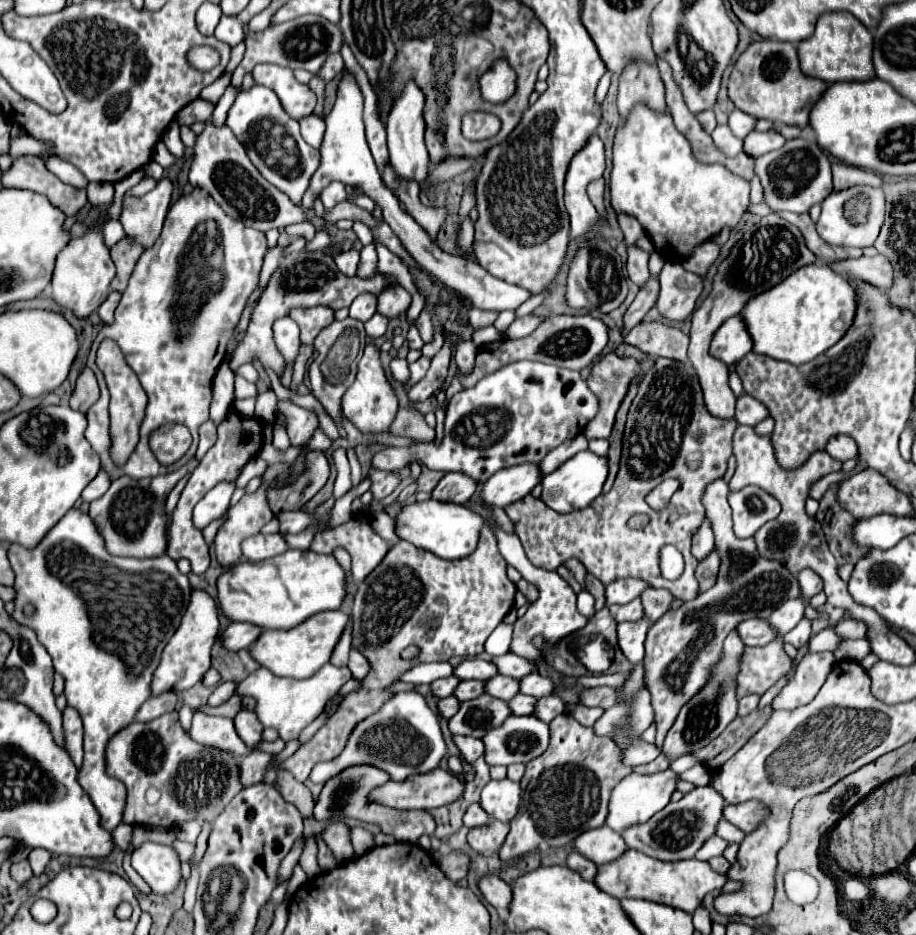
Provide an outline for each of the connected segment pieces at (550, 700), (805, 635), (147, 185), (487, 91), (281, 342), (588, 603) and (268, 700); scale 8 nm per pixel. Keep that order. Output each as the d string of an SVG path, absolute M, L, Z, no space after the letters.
M548 695L548 697L538 699L536 709L534 709L534 713L532 713L532 715L534 715L536 719L544 721L544 723L550 723L550 721L552 721L556 715L564 713L564 709L566 709L566 703L564 703L560 697Z
M802 619L788 635L786 635L786 643L792 643L794 647L802 647L806 641L810 639L810 621L808 619Z
M144 177L136 187L132 187L132 191L130 191L128 195L132 195L132 197L140 197L140 195L148 193L156 183L158 183L158 181L156 181L154 177Z
M498 59L478 79L480 95L488 103L504 103L516 91L516 71L506 59Z
M284 317L274 323L274 341L278 351L284 355L286 363L294 361L298 357L298 347L300 347L300 329L294 319Z
M582 591L578 595L578 611L584 615L584 617L592 617L596 613L594 609L594 597L588 593L588 591Z
M326 663L326 667L322 667L320 671L316 671L310 679L278 679L276 675L272 675L270 671L266 671L264 667L256 669L254 673L250 673L240 685L238 685L238 693L244 695L252 695L256 699L256 715L260 719L262 725L270 725L278 731L280 739L290 741L290 739L298 739L300 731L316 719L316 715L320 715L326 705L326 699L334 697L342 687L342 683L346 683L350 677L348 667L334 667L332 663Z

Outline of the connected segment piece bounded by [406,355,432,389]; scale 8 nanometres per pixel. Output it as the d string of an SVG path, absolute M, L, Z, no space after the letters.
M420 357L418 361L414 361L414 363L410 363L410 371L412 371L412 377L406 381L406 389L410 389L418 379L422 379L424 375L426 375L426 371L428 371L428 367L430 367L430 357Z

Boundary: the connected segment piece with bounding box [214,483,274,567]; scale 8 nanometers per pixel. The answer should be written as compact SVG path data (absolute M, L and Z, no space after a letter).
M262 483L256 493L244 495L236 505L230 507L228 519L218 529L218 535L214 539L220 565L226 567L236 563L242 557L242 541L250 535L260 533L262 527L274 517L266 501L266 485L268 483Z

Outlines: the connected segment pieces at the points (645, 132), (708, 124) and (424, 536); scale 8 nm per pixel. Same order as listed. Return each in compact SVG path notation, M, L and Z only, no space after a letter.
M646 103L632 107L624 125L618 127L612 147L612 171L610 171L610 205L616 213L636 217L642 229L648 233L654 249L664 261L682 263L694 251L694 247L716 237L724 227L734 229L750 205L750 183L738 179L722 165L706 165L696 161L688 139L674 127L668 111L652 111Z
M712 109L702 111L702 113L698 113L696 117L698 117L698 121L702 123L702 127L704 127L708 133L714 131L714 127L716 127L716 117L714 117L714 111L712 111Z
M422 501L410 503L400 509L396 515L396 535L424 551L432 551L442 559L462 559L470 555L478 543L478 535L482 529L482 517L468 509L466 505L444 503L444 501Z

